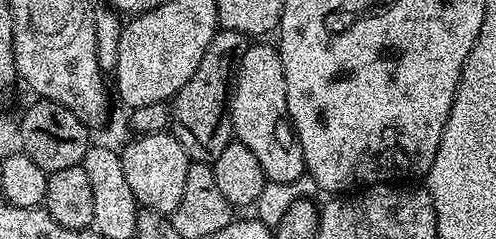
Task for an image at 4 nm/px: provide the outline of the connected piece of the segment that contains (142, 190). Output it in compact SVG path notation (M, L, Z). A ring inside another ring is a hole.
M166 130L147 132L134 138L126 149L122 148L120 155L124 175L142 208L169 214L176 210L176 206L180 206L180 197L184 195L184 182L188 178L188 166L192 161L174 135Z

